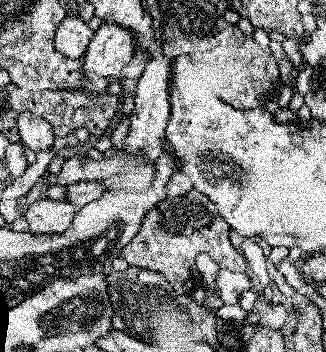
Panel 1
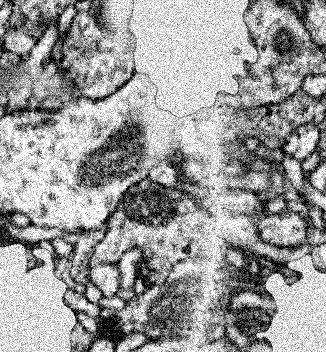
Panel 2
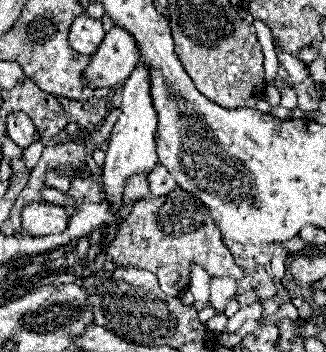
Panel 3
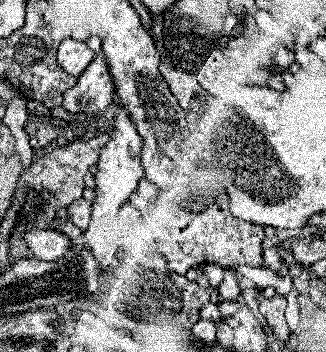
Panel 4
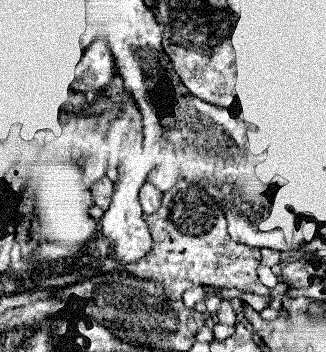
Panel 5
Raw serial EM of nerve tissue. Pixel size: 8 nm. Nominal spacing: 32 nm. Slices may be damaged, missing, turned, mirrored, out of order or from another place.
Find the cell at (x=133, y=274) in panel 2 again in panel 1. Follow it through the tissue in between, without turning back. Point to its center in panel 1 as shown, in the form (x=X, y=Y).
(x=210, y=271)

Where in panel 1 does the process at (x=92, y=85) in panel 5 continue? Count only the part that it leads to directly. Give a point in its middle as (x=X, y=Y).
(x=112, y=49)

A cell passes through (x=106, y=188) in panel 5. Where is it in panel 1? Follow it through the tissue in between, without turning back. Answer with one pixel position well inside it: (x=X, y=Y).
(x=80, y=195)

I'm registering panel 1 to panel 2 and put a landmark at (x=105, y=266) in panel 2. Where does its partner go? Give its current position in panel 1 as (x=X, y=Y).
(x=234, y=275)

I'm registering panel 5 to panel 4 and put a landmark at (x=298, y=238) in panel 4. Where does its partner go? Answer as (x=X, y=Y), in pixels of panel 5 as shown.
(x=295, y=262)

